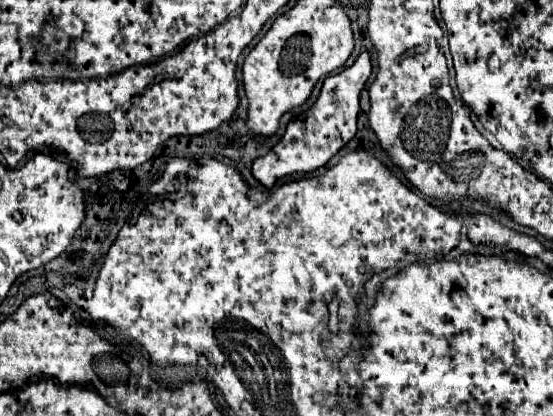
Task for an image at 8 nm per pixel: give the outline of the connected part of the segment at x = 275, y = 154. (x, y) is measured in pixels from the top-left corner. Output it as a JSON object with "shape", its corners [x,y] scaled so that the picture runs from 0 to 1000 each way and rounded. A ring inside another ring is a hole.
{"shape":[[[653,125],[638,159],[624,163],[613,178],[588,188],[573,245],[548,274],[523,288],[508,337],[479,370],[458,389],[458,423],[488,454],[508,423],[533,413],[566,413],[588,399],[646,317],[646,291],[651,264],[651,226],[671,183],[671,130]]]}

